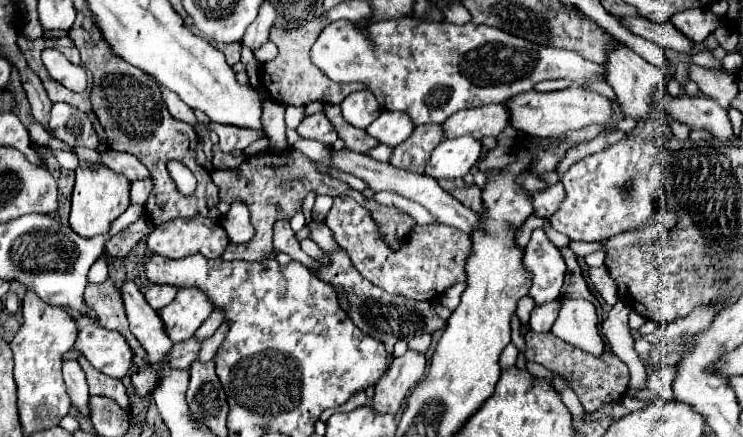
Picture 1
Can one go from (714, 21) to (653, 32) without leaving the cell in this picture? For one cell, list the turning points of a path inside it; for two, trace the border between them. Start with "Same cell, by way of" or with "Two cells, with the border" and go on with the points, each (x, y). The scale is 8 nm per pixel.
Two cells, with the border (669, 22), (672, 22), (672, 25), (678, 31), (684, 33), (696, 45)

